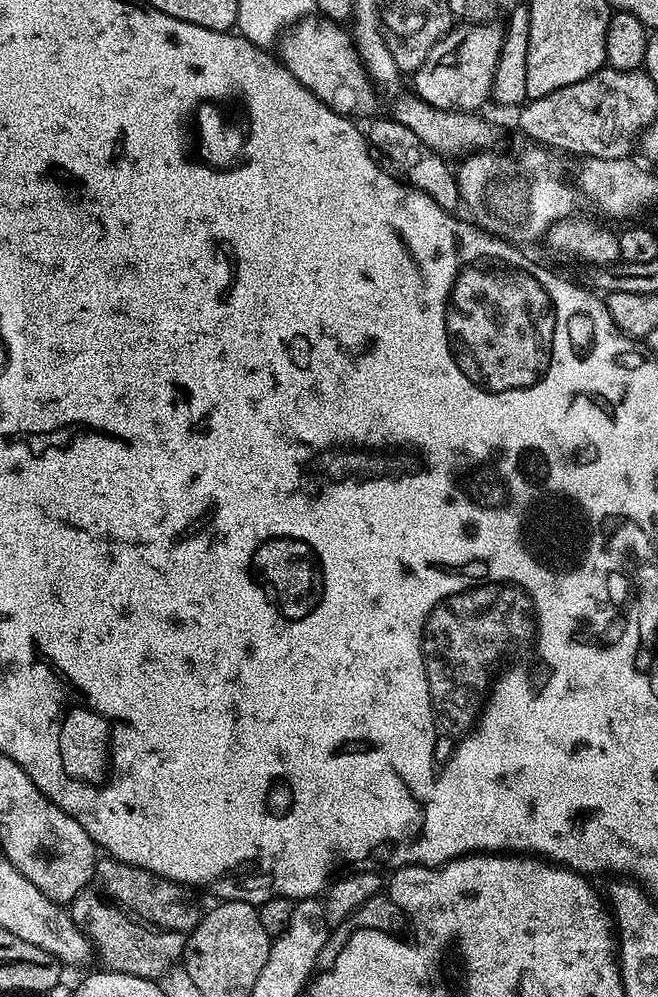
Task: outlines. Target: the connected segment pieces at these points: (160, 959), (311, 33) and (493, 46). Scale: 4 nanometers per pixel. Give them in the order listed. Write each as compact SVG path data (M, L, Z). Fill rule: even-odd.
M105 855L97 859L96 873L70 905L72 921L84 929L113 972L125 972L138 978L159 981L183 957L190 934L198 926L202 907L196 901L197 893L189 885L162 878L153 872L130 866L126 862Z
M323 18L314 21L301 21L283 39L283 64L290 70L290 74L294 74L294 78L298 78L298 82L302 82L302 86L306 86L306 90L313 92L334 111L351 114L353 117L371 117L371 112L376 108L377 89L368 79L368 72L362 66L349 33L345 29L343 32L339 23Z
M495 23L490 24L465 24L453 27L443 38L430 50L426 62L414 74L416 80L415 95L435 108L451 108L453 112L479 113L480 107L492 96L492 83L496 67L500 61L500 51L504 45L505 33L496 29Z

